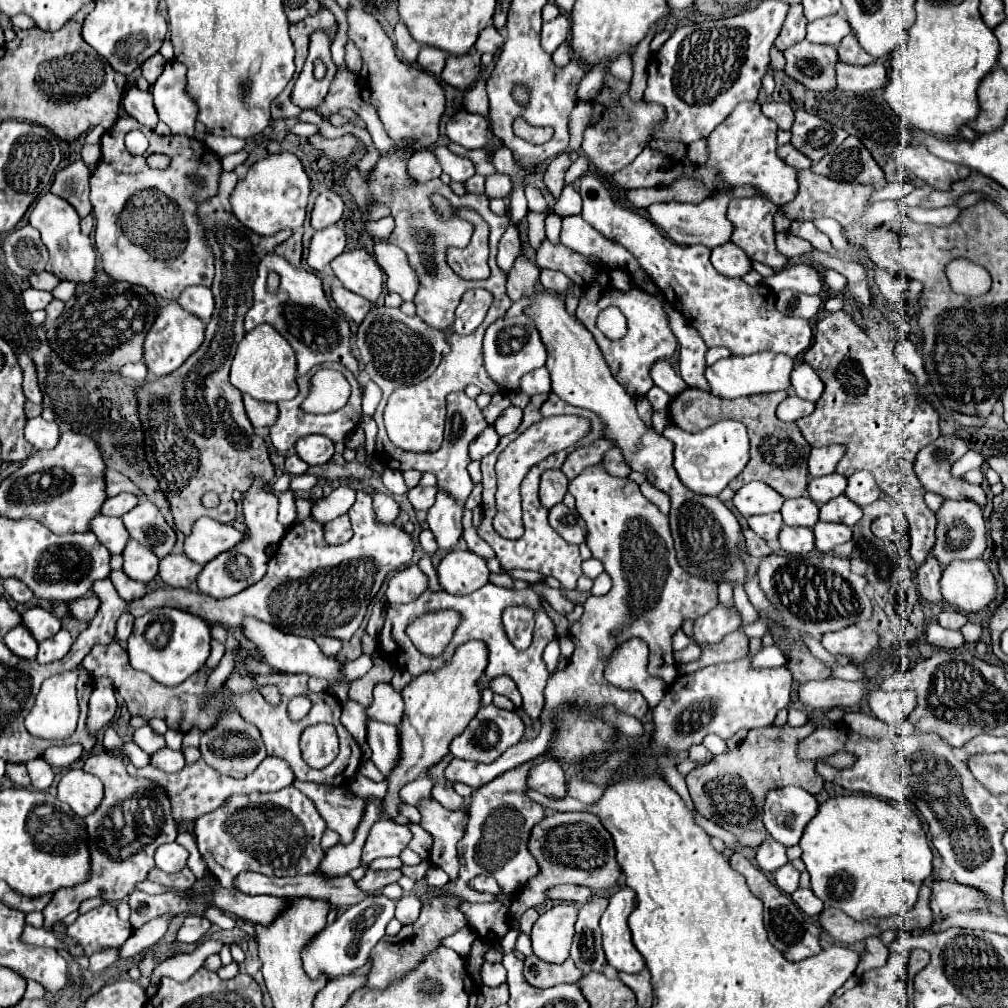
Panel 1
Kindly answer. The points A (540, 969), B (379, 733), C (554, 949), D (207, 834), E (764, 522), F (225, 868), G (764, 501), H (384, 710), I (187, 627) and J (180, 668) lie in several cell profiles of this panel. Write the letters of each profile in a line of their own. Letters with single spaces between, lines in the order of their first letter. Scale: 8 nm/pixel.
A
B
C
D F
E
G
H
I J

